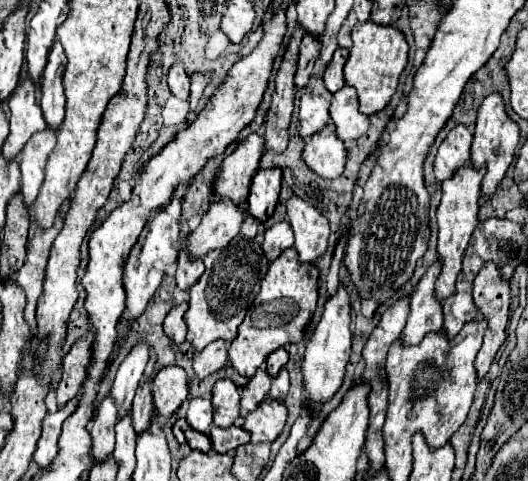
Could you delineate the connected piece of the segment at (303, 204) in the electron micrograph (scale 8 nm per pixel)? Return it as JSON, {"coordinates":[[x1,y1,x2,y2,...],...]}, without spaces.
{"coordinates":[[292,196,288,200,288,222,290,222,294,236,296,236,294,248,298,250,300,262,314,262,320,256,324,256,326,246,328,246,328,238,330,238,330,224,324,214,320,214,310,202,302,200,300,196]]}

